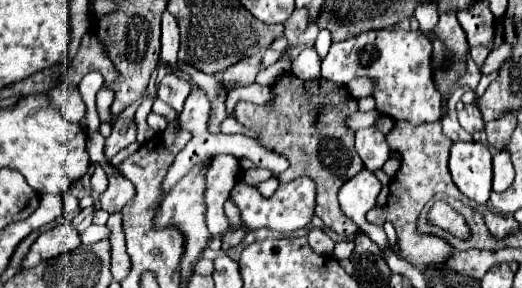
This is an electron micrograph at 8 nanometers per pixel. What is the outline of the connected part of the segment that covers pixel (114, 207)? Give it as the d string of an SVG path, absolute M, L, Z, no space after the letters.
M102 164L106 176L108 176L108 188L100 194L100 204L106 212L120 212L124 208L124 204L130 200L130 196L134 196L136 188L132 188L130 180L124 180L120 176L120 172L116 172L116 166L110 164Z

